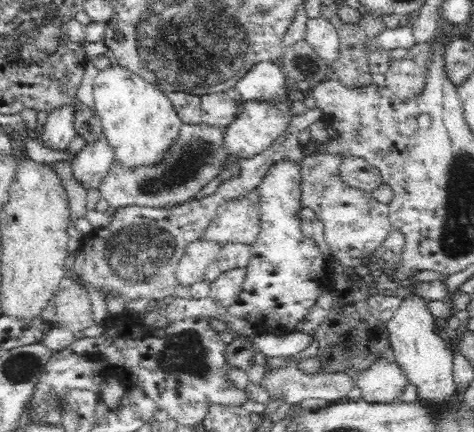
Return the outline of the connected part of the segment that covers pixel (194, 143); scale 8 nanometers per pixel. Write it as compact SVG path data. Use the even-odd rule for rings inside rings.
M185 124L180 128L179 136L171 144L164 158L153 167L143 166L134 170L123 168L114 162L109 173L99 186L99 193L109 207L143 206L163 208L179 206L192 201L194 196L223 171L225 161L232 158L224 145L224 129L203 124Z

